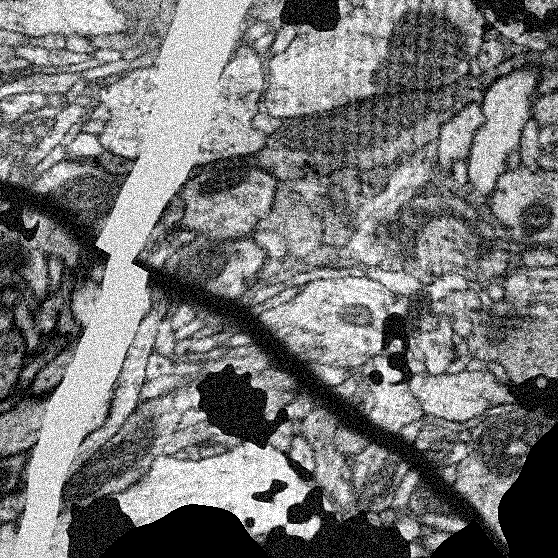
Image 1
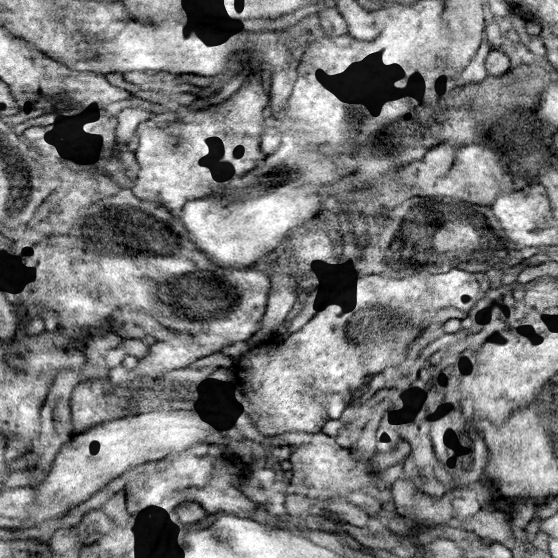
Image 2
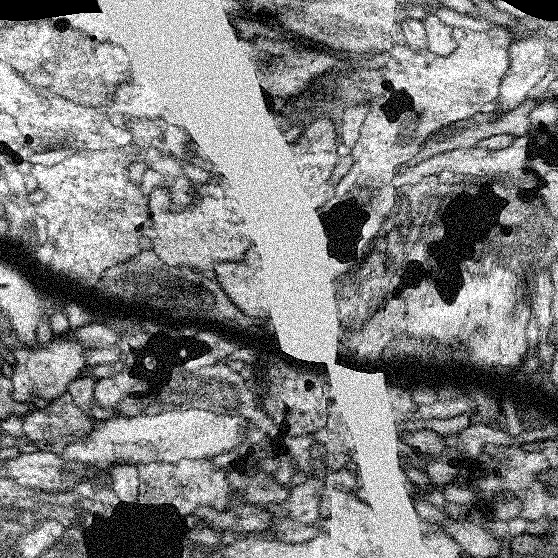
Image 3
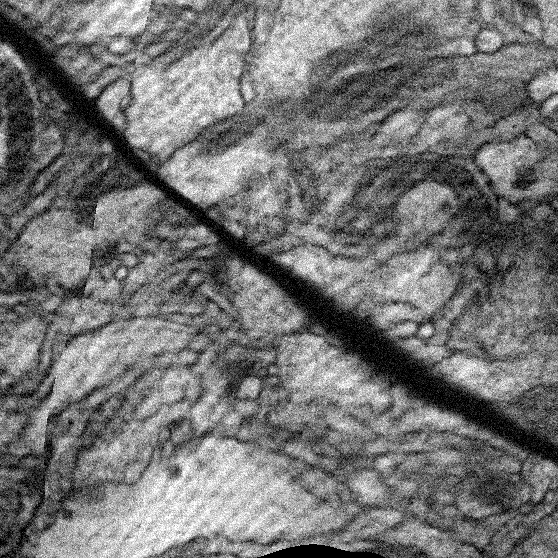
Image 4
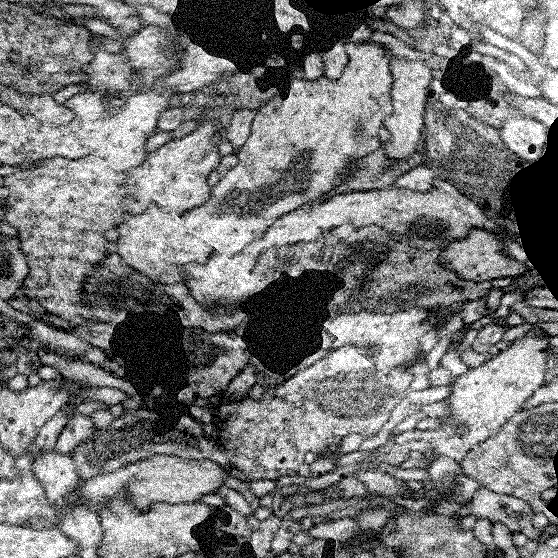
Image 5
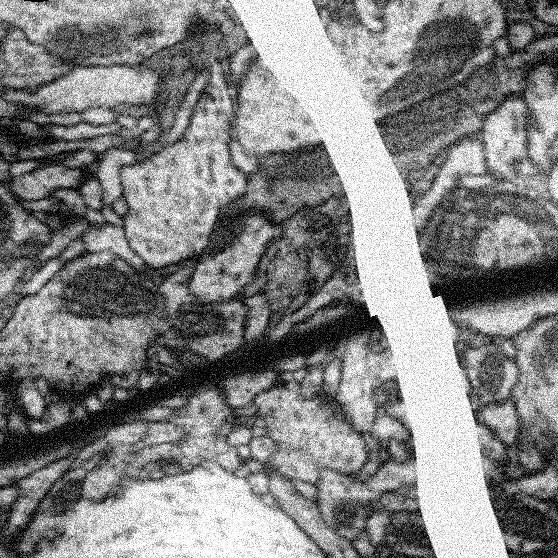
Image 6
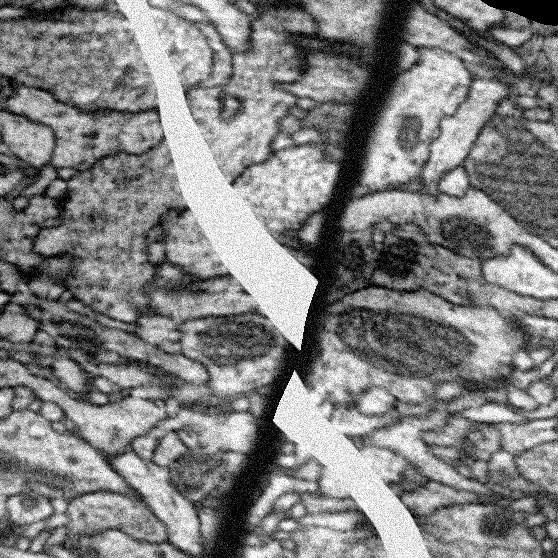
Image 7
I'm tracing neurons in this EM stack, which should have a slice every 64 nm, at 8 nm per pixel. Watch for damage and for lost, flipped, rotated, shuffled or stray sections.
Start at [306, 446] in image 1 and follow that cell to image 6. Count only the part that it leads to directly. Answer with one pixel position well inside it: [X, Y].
[259, 482]

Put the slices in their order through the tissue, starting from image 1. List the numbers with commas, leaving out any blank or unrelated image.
1, 6, 4, 2, 3, 5, 7

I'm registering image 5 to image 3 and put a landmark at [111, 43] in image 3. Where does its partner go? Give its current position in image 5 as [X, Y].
[57, 19]

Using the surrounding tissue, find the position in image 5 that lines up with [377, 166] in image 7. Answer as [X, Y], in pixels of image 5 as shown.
[328, 169]

